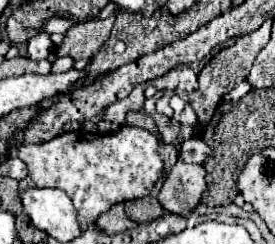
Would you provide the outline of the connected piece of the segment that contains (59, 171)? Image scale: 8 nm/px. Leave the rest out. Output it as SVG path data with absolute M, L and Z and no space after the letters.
M128 125L120 127L116 133L106 133L106 135L96 135L96 133L86 133L86 131L62 133L46 143L22 145L18 149L18 157L26 163L28 175L36 187L58 187L68 193L68 197L72 199L80 215L80 227L94 223L100 213L108 211L116 203L146 197L152 191L154 183L164 173L164 163L158 155L158 139L146 129L128 127Z

